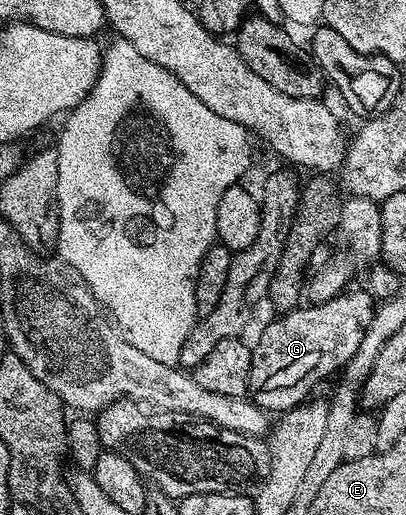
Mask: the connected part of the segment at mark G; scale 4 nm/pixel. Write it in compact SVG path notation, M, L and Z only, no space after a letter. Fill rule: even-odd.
M348 289L344 294L325 303L301 305L295 311L277 314L273 323L265 322L258 337L258 345L252 349L248 378L248 385L256 406L268 413L289 411L292 407L299 407L309 398L308 390L311 387L318 386L323 379L330 378L332 374L335 376L343 372L345 365L358 353L358 345L362 345L364 328L368 327L370 321L376 316L377 304L372 301L374 301L373 296L367 290Z

